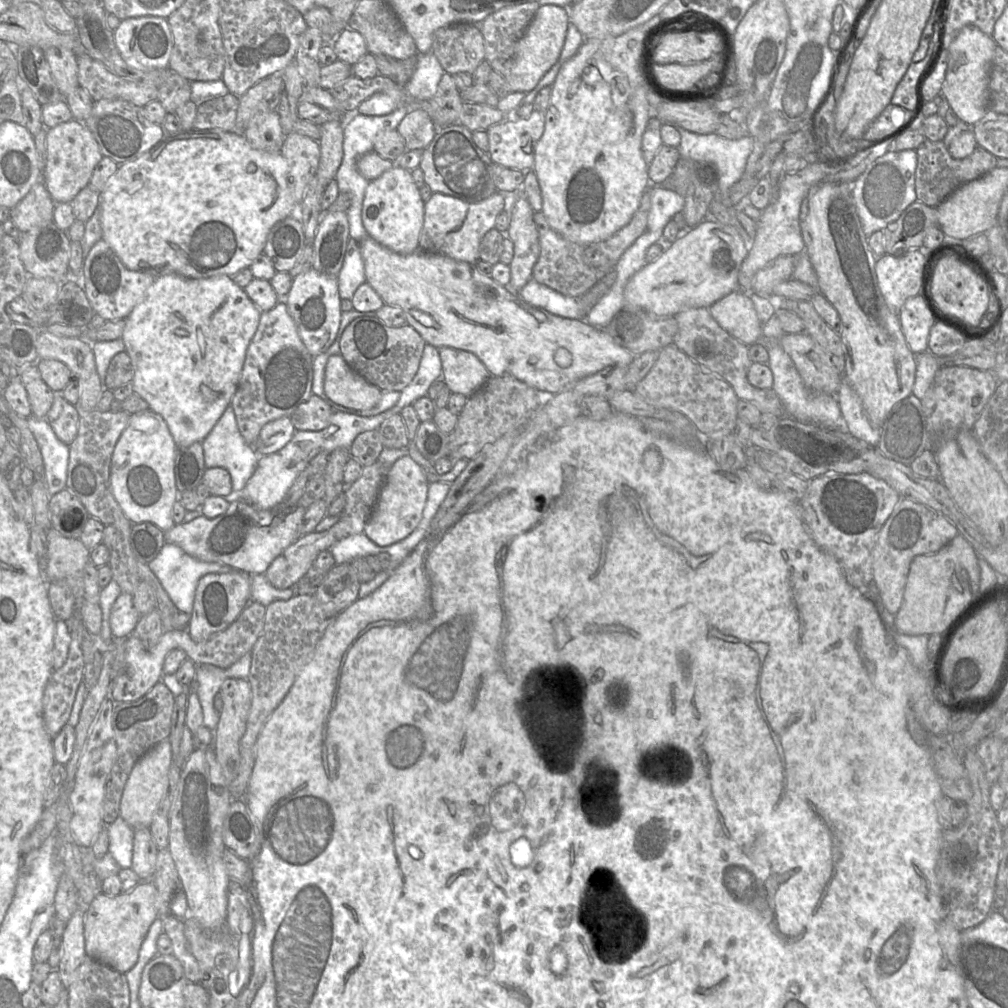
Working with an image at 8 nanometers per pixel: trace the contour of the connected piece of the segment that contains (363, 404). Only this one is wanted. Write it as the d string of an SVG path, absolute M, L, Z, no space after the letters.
M340 353L330 356L327 361L324 391L334 403L354 410L375 407L382 393L378 387L354 371Z

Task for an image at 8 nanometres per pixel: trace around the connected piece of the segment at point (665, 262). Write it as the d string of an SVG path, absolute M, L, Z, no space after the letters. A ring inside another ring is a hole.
M704 219L695 227L682 232L671 244L666 244L657 260L647 263L628 280L624 288L625 306L643 309L659 318L674 317L686 309L709 308L738 288L738 274L748 254L748 245L735 227Z

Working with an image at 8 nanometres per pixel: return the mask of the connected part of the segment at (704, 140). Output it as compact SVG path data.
M675 123L667 124L675 127L680 133L681 141L677 147L680 158L689 159L693 162L706 162L715 166L718 174L717 198L723 201L729 188L743 177L747 158L754 146L751 136L746 135L737 140L729 140L715 133L696 134L683 129Z

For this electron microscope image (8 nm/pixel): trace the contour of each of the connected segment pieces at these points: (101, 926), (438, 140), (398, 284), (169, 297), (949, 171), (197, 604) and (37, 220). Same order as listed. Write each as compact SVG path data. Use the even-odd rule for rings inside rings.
M151 879L140 881L129 892L117 896L104 893L96 896L84 916L86 955L121 973L129 971L137 962L151 924L158 917L156 896L157 889Z
M448 125L437 129L430 144L423 150L419 168L424 182L432 192L439 192L459 198L465 202L477 203L497 191L492 175L492 160L472 139L472 131L463 125Z
M366 235L366 237L361 242L359 242L359 245L364 261L366 282L381 297L384 304L401 308L405 313L406 324L413 327L427 344L430 344L436 348L450 347L469 351L475 354L485 365L491 376L512 376L535 388L543 396L551 396L568 389L579 380L598 373L607 367L629 366L636 357L631 351L618 345L605 331L605 329L593 327L589 325L584 319L576 320L560 317L551 314L542 308L537 308L526 303L518 296L517 292L513 291L510 287L502 286L493 280L491 276L482 274L476 268L476 263L471 264L464 261L458 261L442 254L428 253L420 250L417 250L411 254L400 254L383 246L369 235Z
M165 274L155 278L144 299L125 319L121 339L133 368L133 392L164 419L177 447L201 442L230 405L261 313L231 276L194 279Z
M926 140L916 149L915 192L917 200L930 207L937 207L963 184L975 180L996 167L997 157L978 146L964 159L953 158L942 141Z
M242 571L211 573L198 581L191 618L187 631L196 641L205 641L212 635L225 630L239 616L251 600L250 575Z
M37 181L28 194L10 209L10 218L24 233L54 219L55 202L43 181Z

